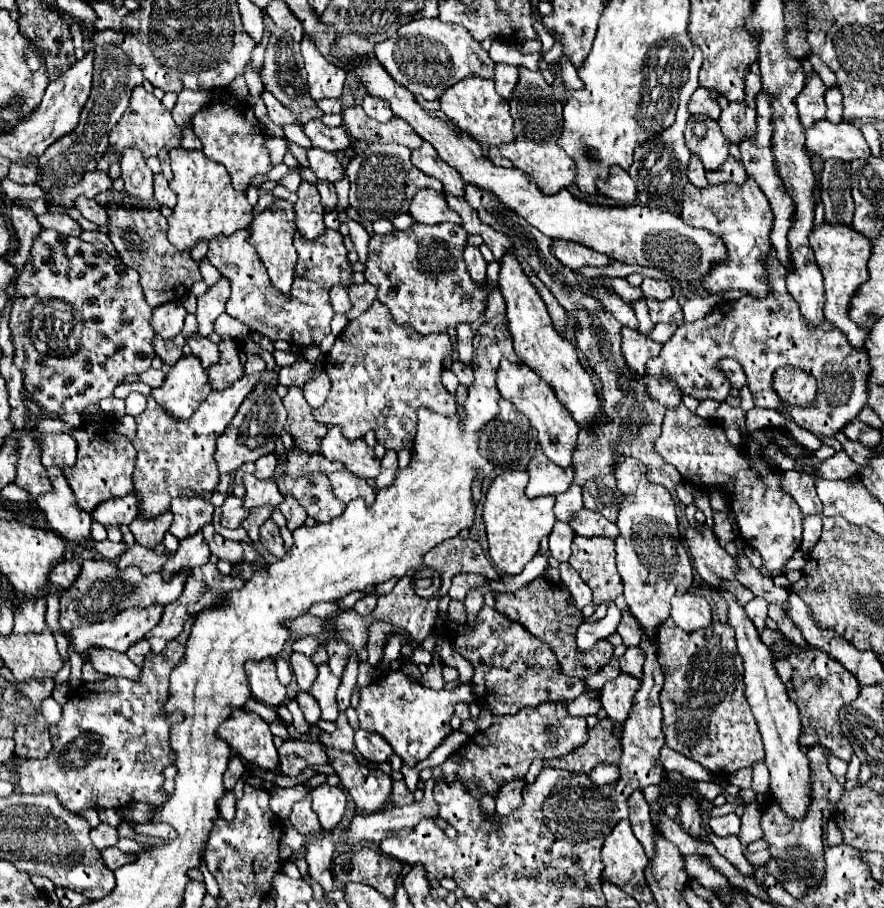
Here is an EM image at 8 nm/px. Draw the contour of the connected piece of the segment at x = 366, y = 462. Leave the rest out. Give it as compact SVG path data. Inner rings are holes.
M332 427L322 439L322 455L330 461L344 463L350 473L362 479L376 477L382 467L374 449L362 437L350 441L342 435L340 427Z

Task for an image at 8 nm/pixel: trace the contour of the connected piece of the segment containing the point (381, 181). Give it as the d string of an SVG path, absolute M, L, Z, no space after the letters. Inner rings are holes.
M370 145L360 157L354 157L346 175L350 179L350 205L368 221L394 219L398 213L406 213L414 195L420 189L432 187L442 191L438 179L428 177L410 161L410 149L404 145Z

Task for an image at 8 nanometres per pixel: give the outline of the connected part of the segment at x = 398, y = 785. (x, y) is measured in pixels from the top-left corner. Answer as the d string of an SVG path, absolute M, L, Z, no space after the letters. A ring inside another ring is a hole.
M402 779L402 781L394 781L394 787L392 787L392 801L394 801L394 805L410 805L410 803L414 803L416 799L414 799L414 793L406 787L406 781Z

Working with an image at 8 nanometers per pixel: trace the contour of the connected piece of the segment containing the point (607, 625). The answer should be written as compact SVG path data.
M616 605L608 607L608 615L600 621L584 621L584 625L580 625L580 629L576 631L576 645L578 651L590 651L590 647L596 645L596 641L612 635L616 631L616 625L620 621L620 609Z

